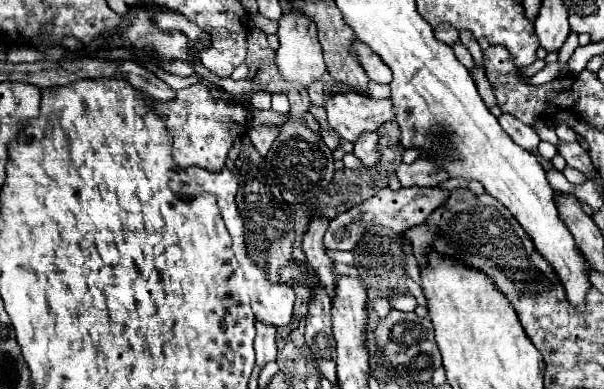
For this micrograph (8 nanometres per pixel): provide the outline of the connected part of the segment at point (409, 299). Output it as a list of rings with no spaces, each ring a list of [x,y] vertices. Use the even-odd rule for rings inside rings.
[[[391,294],[389,302],[391,302],[393,308],[397,308],[401,312],[413,312],[415,306],[417,306],[417,302],[411,294]]]

